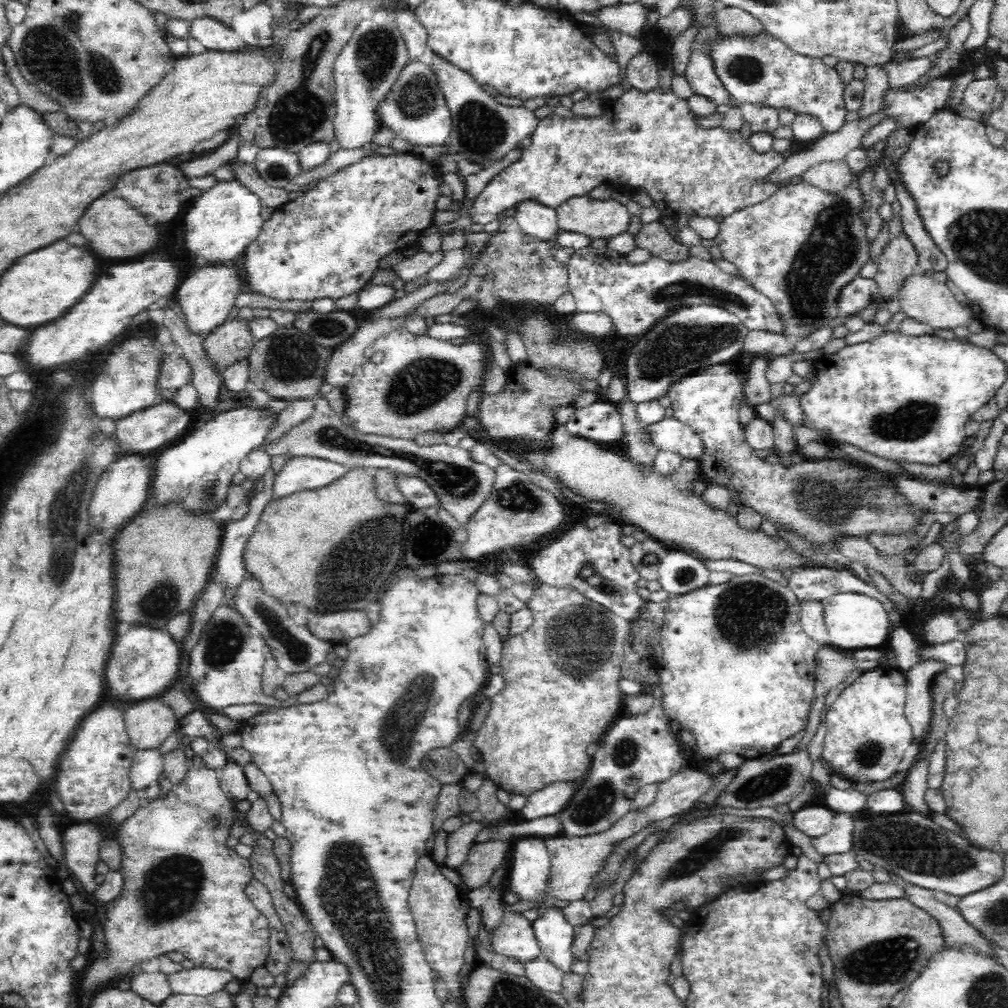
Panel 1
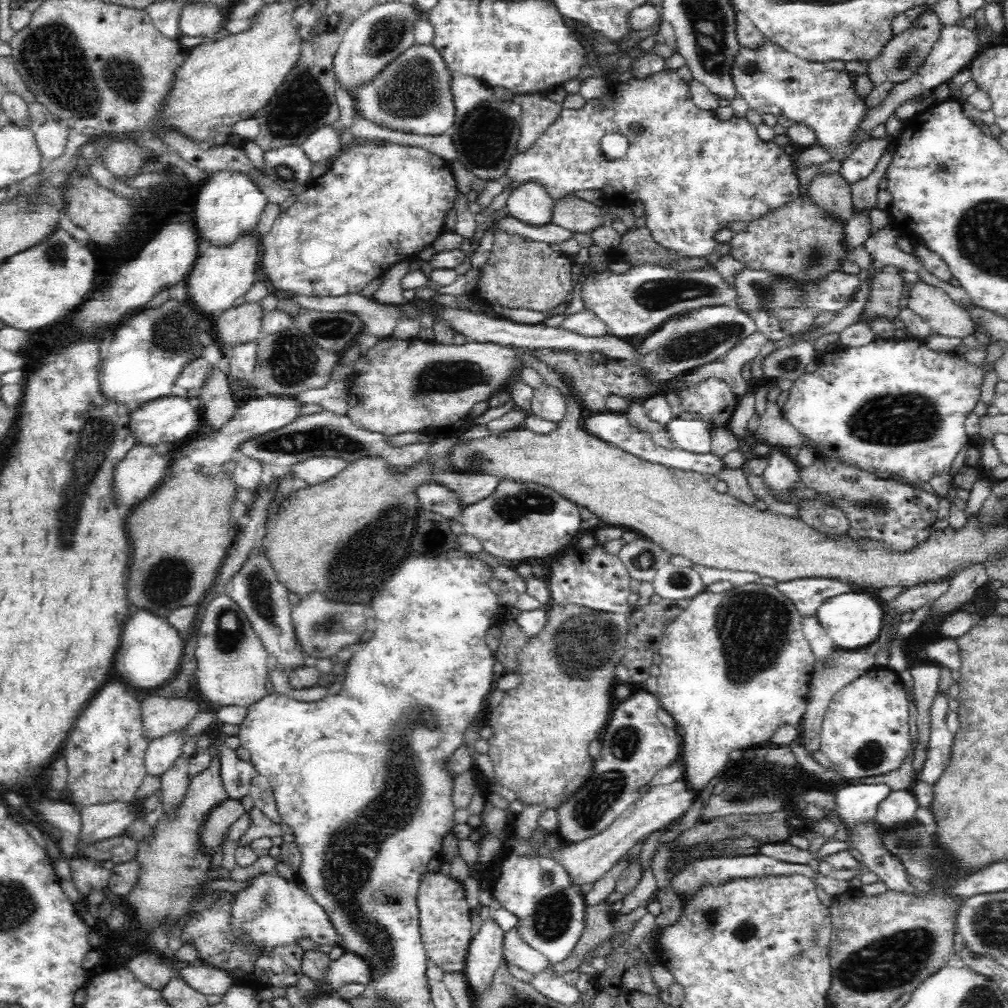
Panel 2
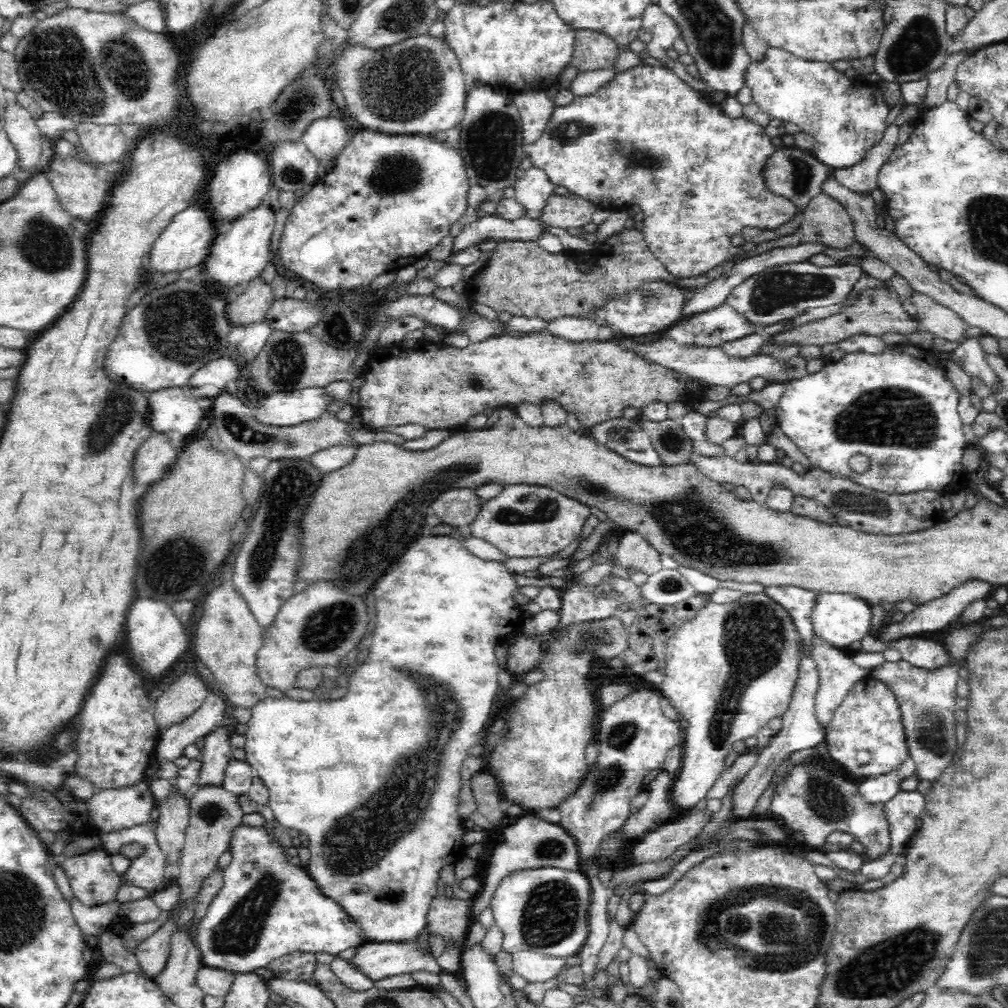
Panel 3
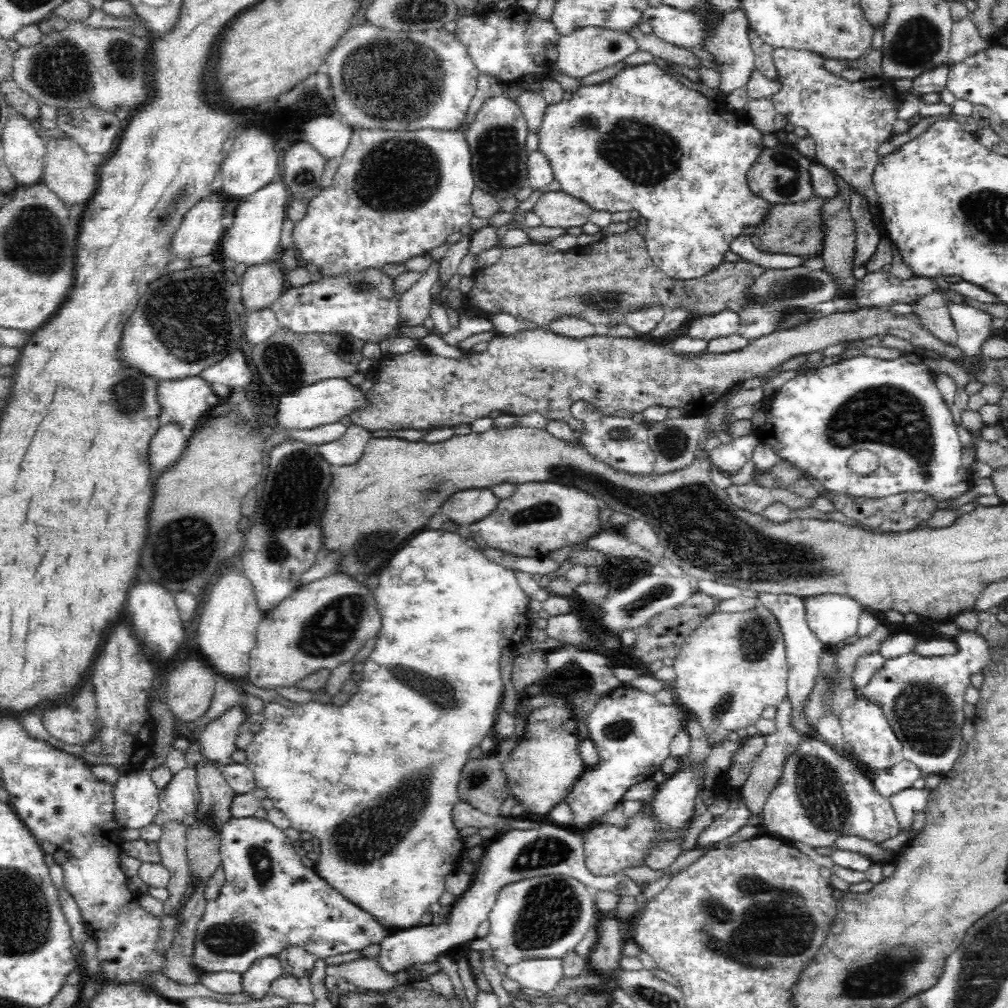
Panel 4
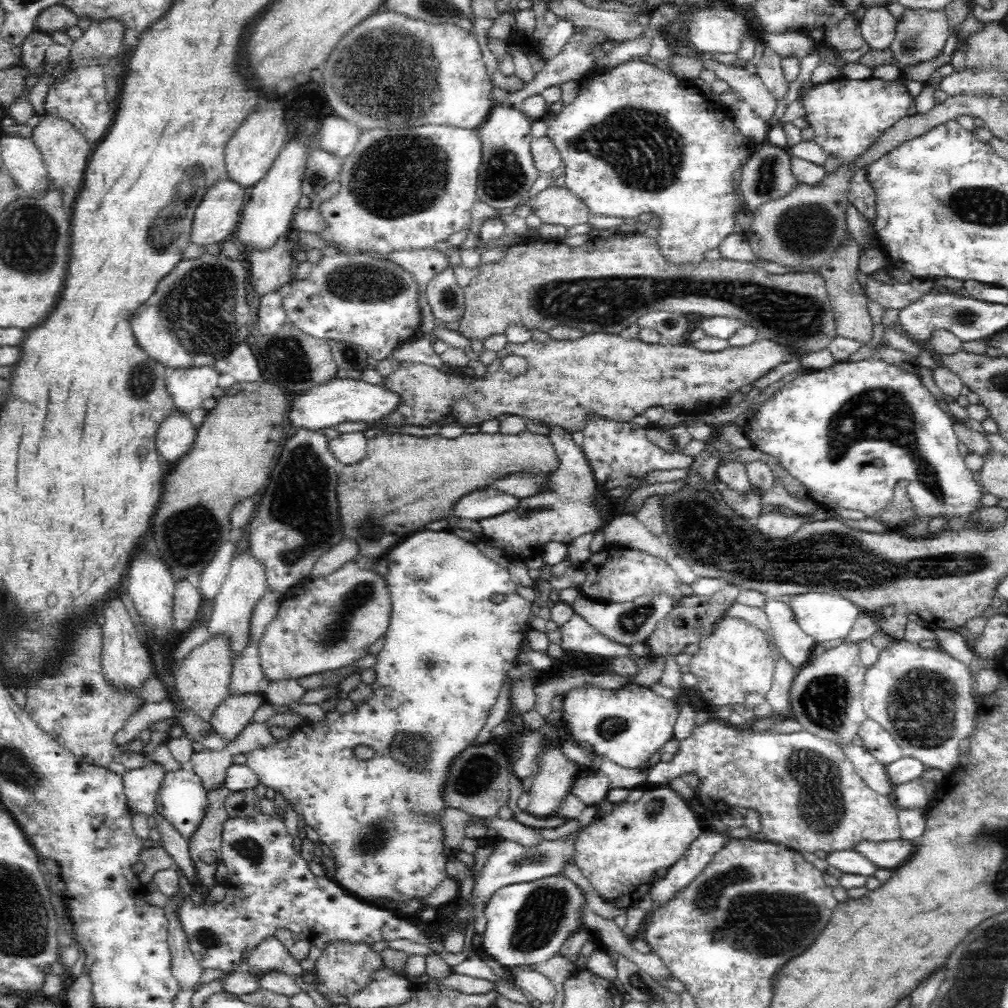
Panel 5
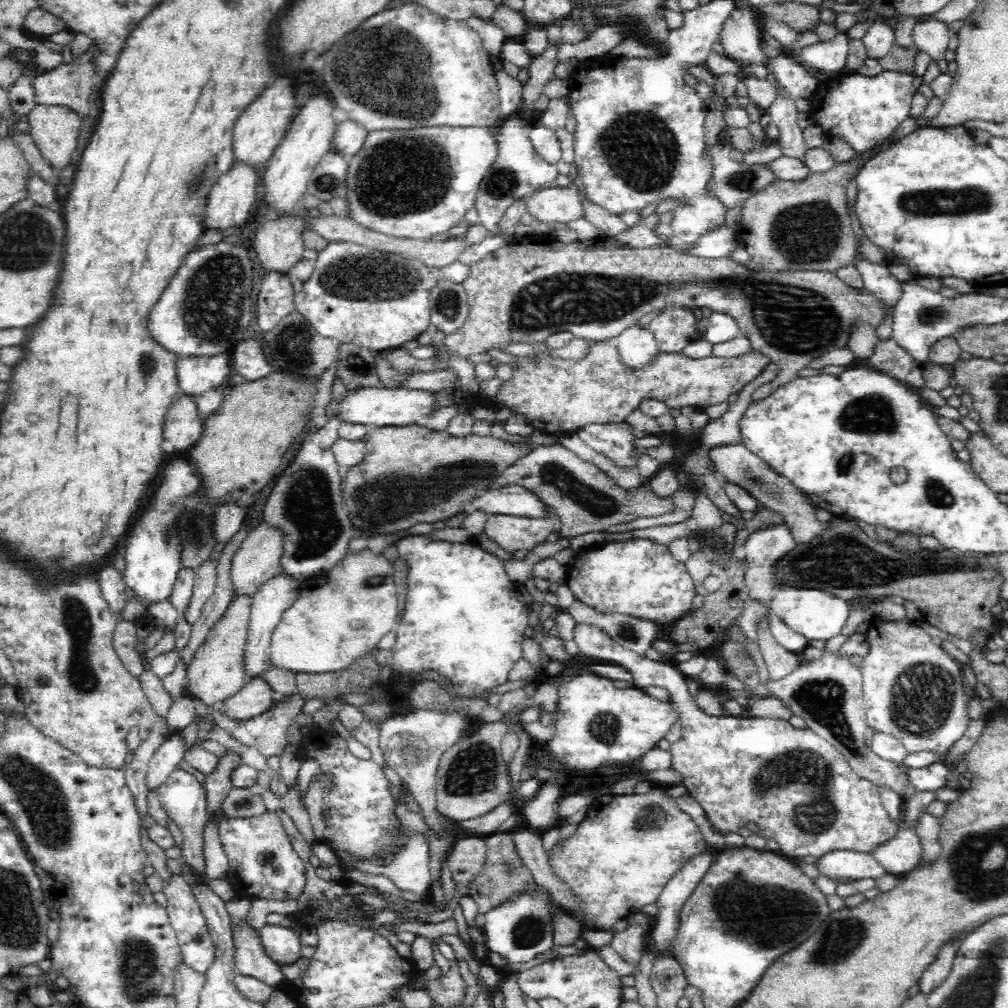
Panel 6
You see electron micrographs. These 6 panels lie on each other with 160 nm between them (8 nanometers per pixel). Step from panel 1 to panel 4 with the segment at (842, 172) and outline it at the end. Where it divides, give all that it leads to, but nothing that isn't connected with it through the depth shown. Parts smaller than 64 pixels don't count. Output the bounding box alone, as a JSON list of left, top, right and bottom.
[818,173,857,293]

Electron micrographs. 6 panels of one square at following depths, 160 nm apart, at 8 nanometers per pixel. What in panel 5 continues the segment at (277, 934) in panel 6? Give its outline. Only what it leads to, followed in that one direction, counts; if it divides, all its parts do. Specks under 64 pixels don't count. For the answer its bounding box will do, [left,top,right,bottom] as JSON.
[244,936,303,981]

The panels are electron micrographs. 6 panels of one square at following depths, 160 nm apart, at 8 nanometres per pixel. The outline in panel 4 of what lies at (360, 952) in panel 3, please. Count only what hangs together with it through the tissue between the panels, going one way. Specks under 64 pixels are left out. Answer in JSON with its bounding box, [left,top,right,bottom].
[375,824,642,974]

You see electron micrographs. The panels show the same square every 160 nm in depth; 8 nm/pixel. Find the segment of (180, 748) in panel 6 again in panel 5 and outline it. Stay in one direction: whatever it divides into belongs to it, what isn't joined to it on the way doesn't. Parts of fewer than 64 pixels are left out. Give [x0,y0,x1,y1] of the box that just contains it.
[121,762,166,818]

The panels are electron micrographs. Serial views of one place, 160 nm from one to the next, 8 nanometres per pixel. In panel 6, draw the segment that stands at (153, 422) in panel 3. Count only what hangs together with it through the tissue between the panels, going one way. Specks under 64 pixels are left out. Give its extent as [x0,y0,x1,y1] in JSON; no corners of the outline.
[176,355,232,397]

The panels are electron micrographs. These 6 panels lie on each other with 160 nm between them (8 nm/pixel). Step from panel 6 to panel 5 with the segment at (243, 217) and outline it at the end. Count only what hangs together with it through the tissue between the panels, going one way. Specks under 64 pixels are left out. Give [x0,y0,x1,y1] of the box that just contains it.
[189,179,244,246]

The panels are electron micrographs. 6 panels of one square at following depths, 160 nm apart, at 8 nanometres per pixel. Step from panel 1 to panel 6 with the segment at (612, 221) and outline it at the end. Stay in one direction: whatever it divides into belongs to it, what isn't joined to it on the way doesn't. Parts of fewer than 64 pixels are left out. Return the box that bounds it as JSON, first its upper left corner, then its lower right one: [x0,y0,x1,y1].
[525,183,584,224]

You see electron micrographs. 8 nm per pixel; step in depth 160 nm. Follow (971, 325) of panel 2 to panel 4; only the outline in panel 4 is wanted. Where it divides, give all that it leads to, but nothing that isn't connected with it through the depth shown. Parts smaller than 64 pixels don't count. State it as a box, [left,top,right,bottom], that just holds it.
[912,291,958,345]

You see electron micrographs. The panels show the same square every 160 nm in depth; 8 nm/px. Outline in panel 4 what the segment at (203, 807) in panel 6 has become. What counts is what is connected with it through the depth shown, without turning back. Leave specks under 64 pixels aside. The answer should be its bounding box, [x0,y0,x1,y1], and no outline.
[159,766,199,826]

